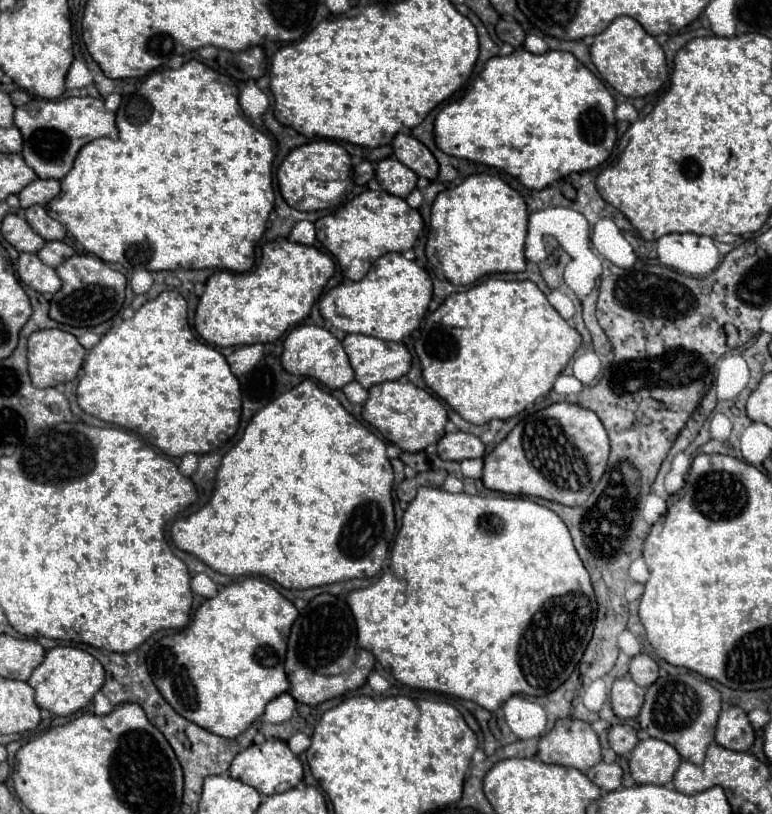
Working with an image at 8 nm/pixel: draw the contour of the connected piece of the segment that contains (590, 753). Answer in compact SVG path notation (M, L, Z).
M560 719L560 721L556 721L556 725L552 727L550 733L540 737L538 759L544 761L544 763L554 763L554 765L562 765L562 767L574 767L574 769L586 773L592 765L596 765L600 761L598 735L584 721L578 721L578 719Z

